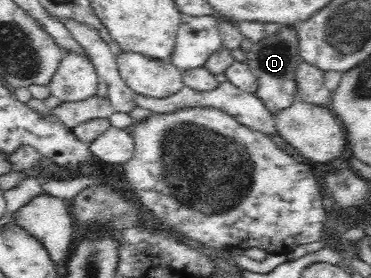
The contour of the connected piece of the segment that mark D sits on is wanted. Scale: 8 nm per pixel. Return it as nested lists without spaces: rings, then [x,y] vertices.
[[[283,26],[283,30],[279,30],[279,34],[253,44],[253,47],[246,52],[246,62],[258,78],[257,90],[254,95],[263,103],[273,118],[299,100],[295,69],[300,60],[297,33],[293,27],[287,26]]]

